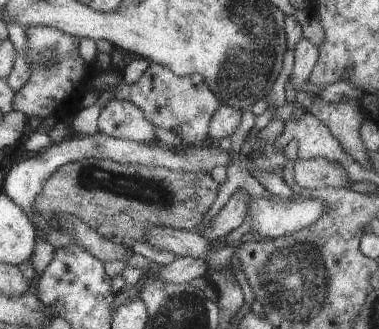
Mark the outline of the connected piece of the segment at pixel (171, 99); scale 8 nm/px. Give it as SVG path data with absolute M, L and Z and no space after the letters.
M152 63L149 70L144 71L144 76L136 82L126 84L124 78L121 77L120 84L110 90L114 92L114 100L133 102L134 106L139 106L143 110L152 125L177 134L185 147L200 146L209 142L208 124L210 124L214 112L218 110L220 100L208 88L202 74L194 73L181 77L174 74L174 71L167 66Z

